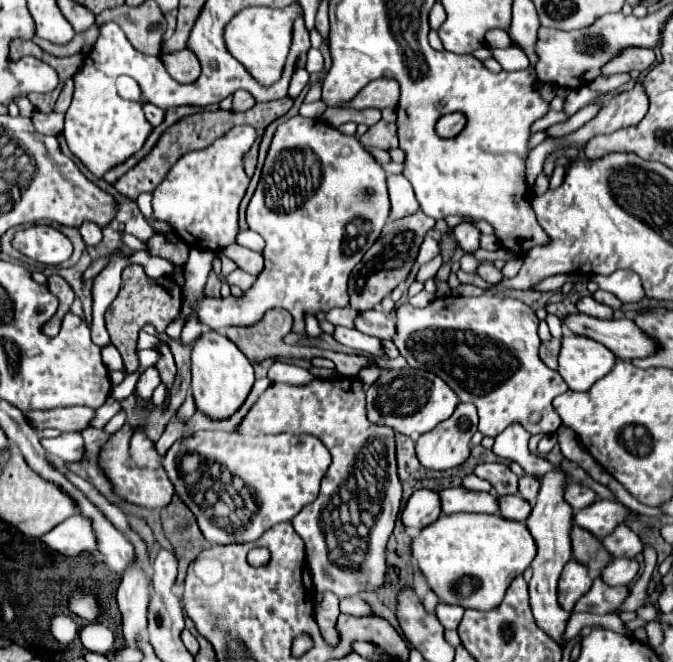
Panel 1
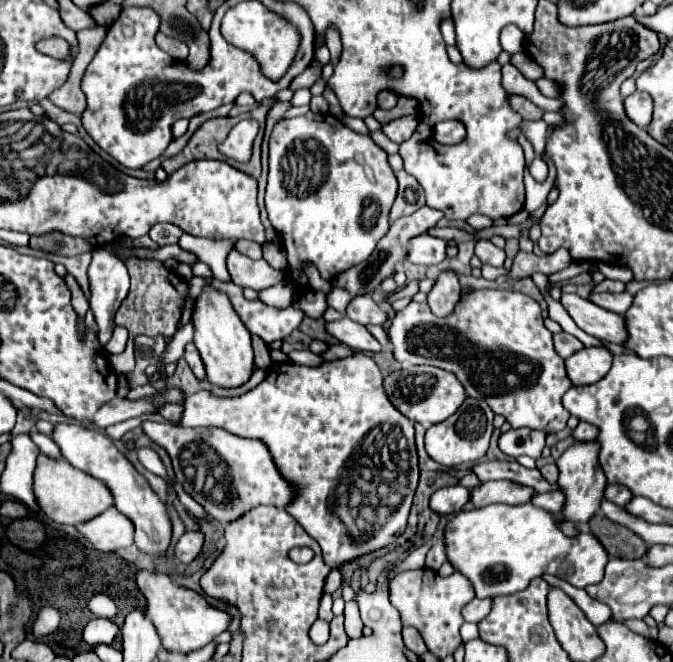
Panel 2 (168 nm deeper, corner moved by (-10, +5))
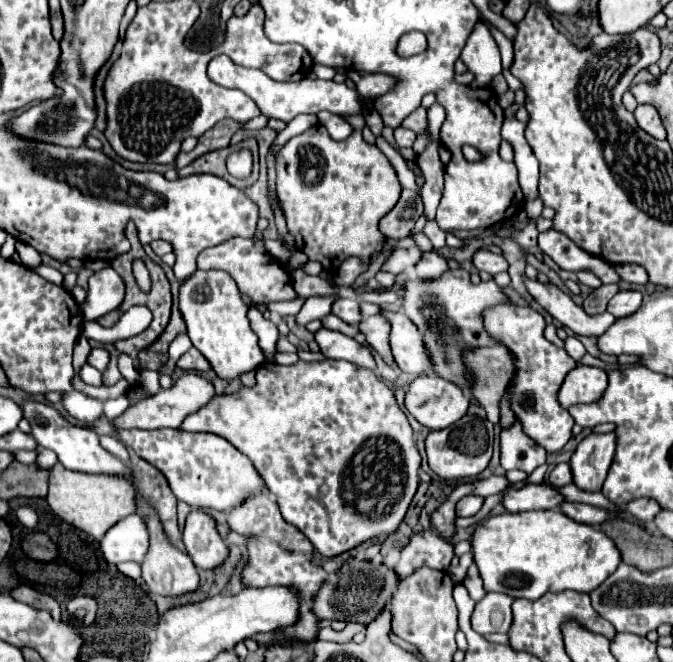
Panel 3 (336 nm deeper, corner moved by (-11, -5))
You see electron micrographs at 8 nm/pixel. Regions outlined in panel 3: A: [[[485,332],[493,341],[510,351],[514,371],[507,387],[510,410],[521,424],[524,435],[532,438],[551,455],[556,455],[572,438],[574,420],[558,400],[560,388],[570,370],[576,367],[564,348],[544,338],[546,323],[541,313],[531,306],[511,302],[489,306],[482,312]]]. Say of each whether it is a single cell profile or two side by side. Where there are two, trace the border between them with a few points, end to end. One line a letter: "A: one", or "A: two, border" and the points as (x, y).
A: one

